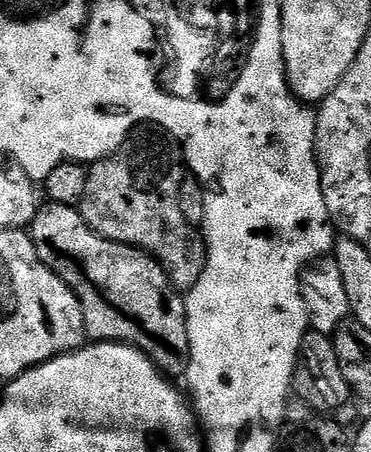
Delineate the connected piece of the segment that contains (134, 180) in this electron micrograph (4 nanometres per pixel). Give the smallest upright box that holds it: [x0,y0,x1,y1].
[78,128,208,292]

